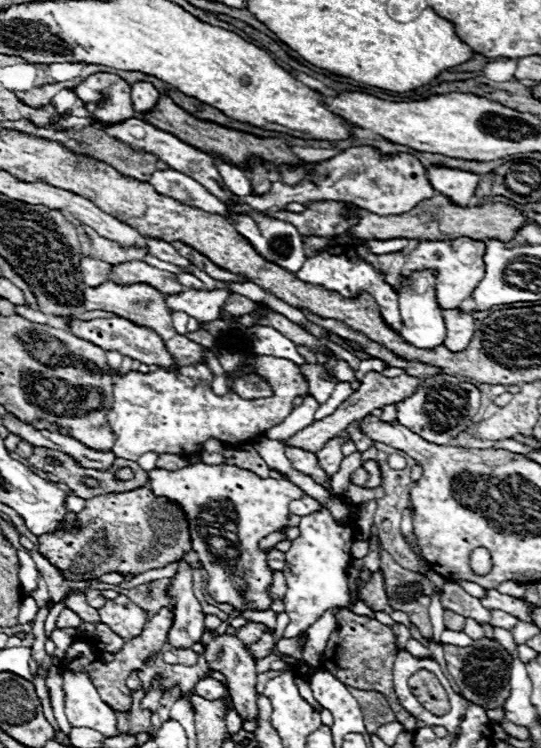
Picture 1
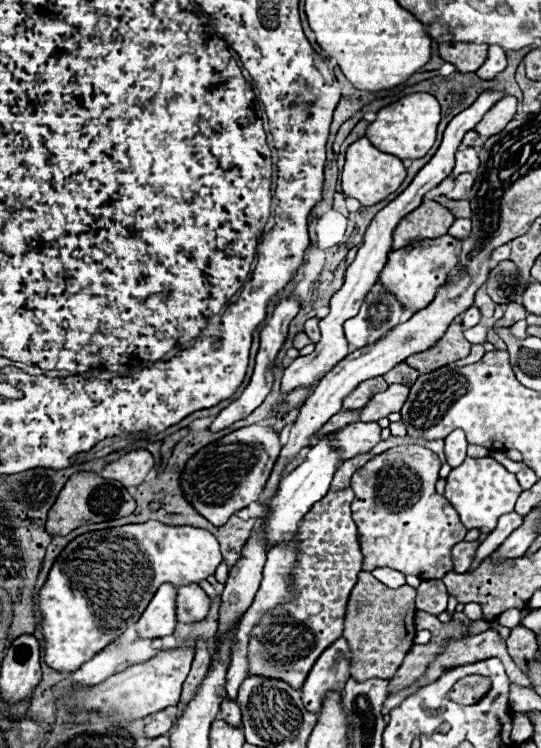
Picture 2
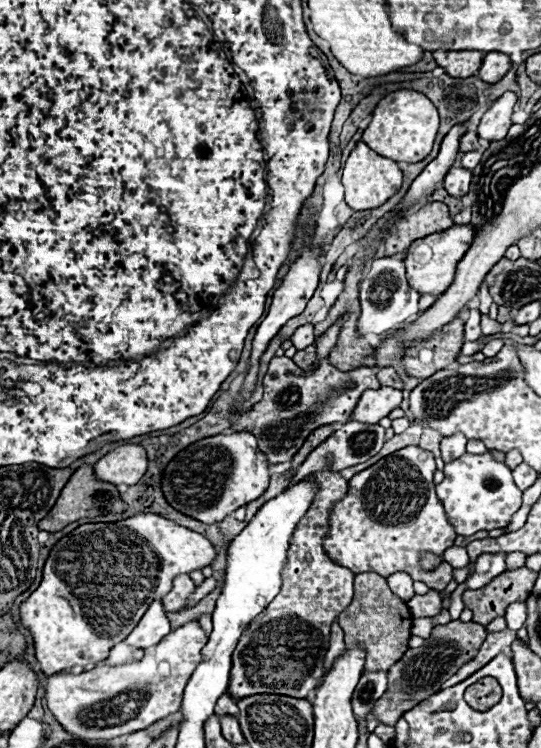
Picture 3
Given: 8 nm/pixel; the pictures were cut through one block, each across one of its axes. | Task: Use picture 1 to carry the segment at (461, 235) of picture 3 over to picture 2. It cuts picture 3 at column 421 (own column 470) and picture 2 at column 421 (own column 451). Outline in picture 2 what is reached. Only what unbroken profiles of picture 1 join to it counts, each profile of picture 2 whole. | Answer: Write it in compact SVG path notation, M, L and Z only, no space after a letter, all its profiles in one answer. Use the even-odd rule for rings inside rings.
M446 234L440 238L426 238L426 240L412 242L410 246L400 248L400 250L392 250L384 270L380 272L380 282L382 282L384 290L390 292L392 296L396 296L398 302L404 306L404 310L418 312L418 310L426 308L434 300L436 290L442 284L446 284L448 270L454 268L458 262L456 244L458 244L458 240Z

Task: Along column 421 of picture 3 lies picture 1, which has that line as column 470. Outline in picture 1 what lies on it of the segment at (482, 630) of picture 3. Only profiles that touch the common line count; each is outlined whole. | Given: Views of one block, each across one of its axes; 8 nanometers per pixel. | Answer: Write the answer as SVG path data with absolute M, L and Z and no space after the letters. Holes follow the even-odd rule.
M482 638L476 640L468 648L458 648L452 644L444 644L444 658L446 658L446 668L456 686L460 688L460 694L468 700L474 702L486 710L492 708L502 708L506 698L510 696L508 688L508 678L510 678L510 654L494 640Z

